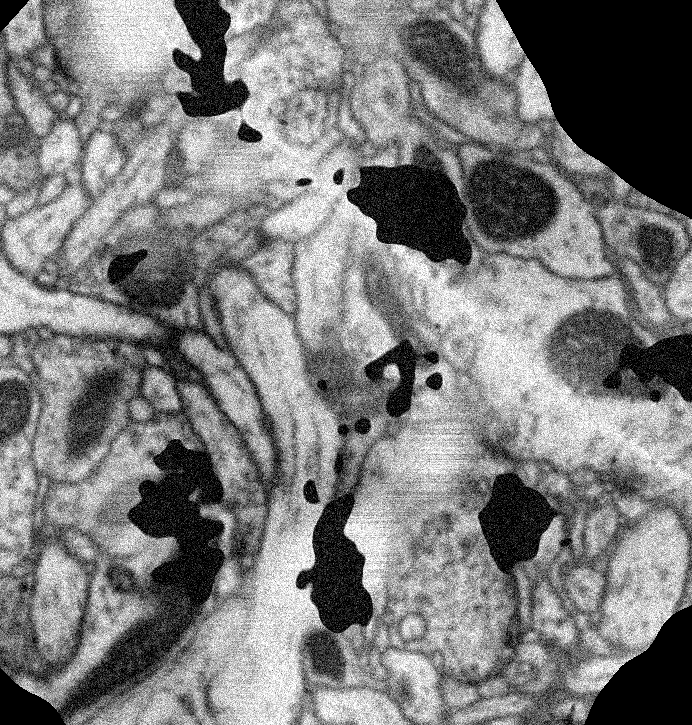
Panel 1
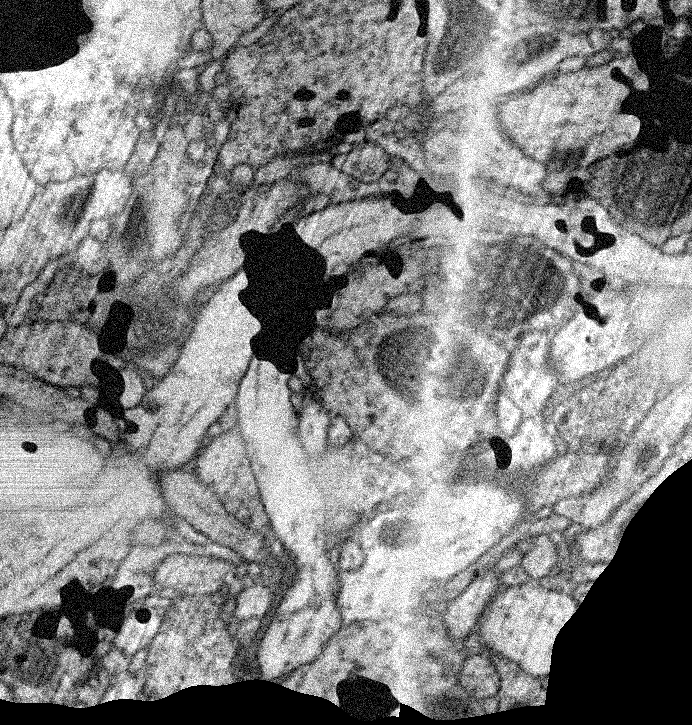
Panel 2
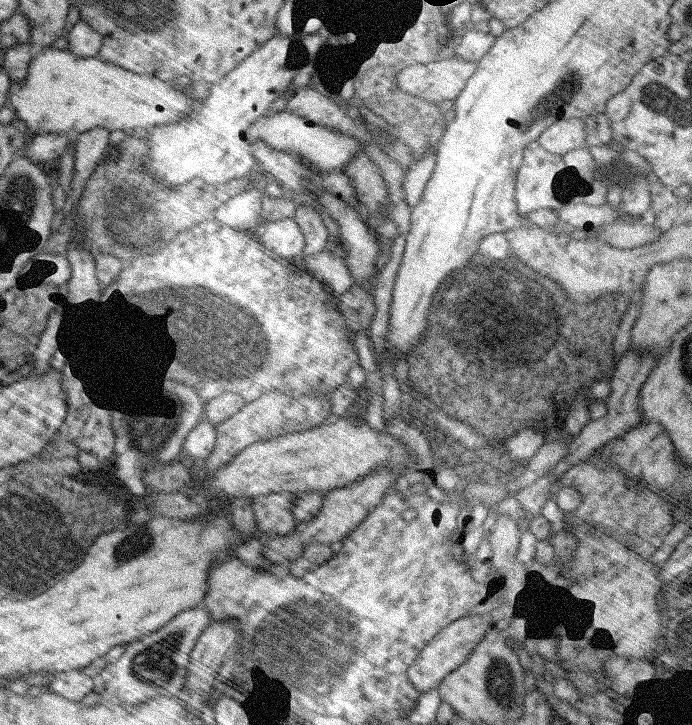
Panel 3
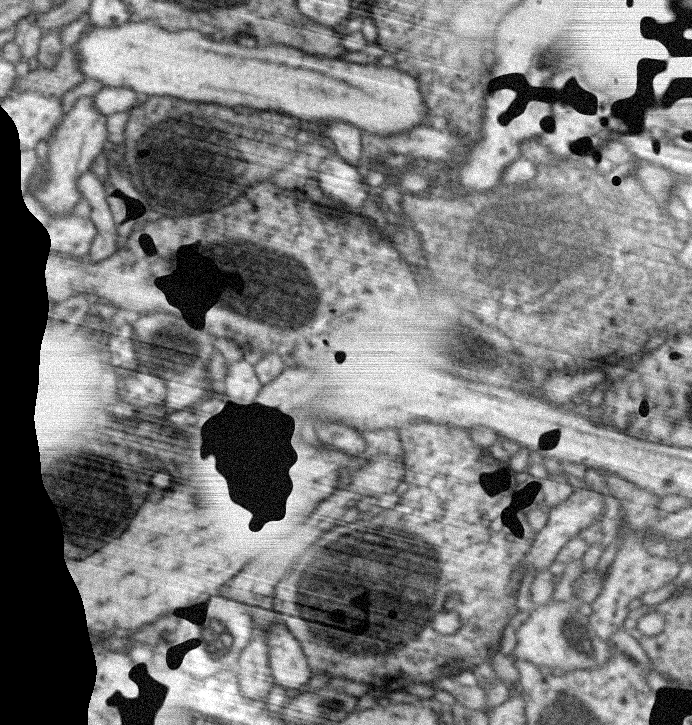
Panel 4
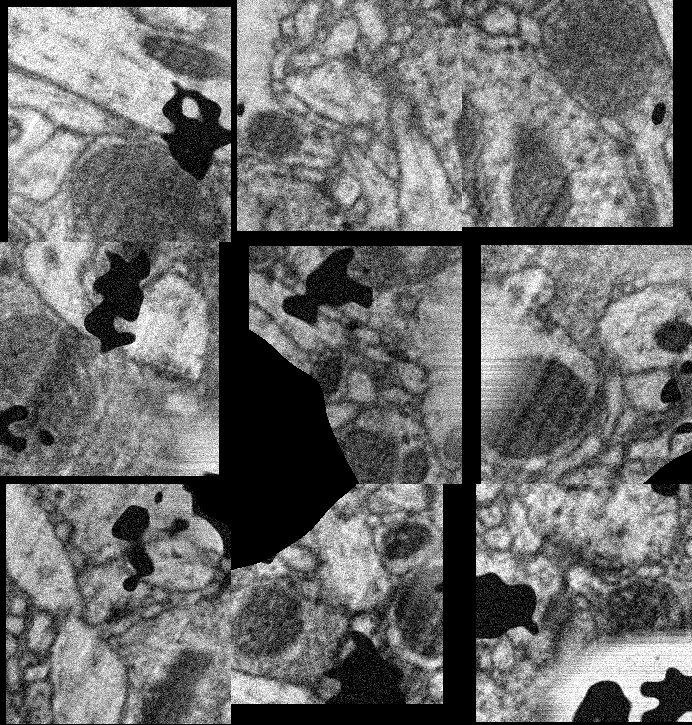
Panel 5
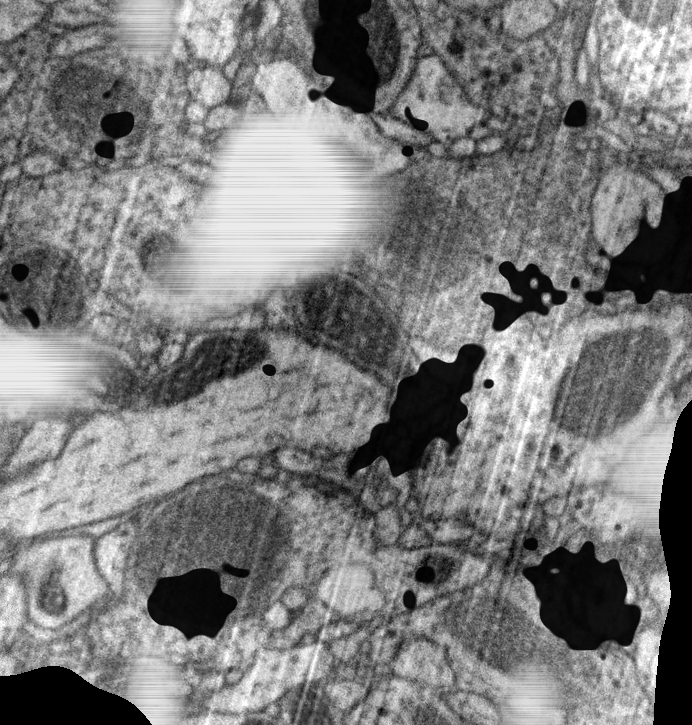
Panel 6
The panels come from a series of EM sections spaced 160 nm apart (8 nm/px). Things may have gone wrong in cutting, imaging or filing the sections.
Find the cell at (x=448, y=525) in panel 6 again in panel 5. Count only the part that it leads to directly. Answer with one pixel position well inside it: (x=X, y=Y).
(x=382, y=212)

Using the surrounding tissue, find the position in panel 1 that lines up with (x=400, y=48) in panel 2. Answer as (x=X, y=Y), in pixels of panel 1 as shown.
(x=430, y=643)

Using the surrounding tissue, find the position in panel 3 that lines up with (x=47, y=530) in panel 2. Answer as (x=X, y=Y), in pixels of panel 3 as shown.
(x=550, y=99)

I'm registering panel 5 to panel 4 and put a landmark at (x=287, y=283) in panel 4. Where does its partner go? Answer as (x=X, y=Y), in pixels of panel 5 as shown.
(x=552, y=194)

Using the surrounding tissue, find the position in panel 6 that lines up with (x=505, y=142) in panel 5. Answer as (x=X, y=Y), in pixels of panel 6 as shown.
(x=91, y=243)

